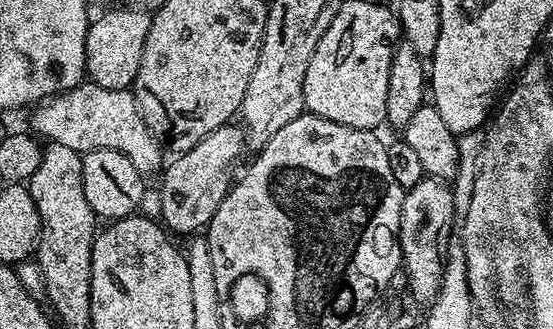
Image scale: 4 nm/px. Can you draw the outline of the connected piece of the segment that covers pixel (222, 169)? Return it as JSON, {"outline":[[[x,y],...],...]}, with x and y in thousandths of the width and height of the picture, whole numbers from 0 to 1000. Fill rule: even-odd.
{"outline":[[[410,380],[376,404],[376,416],[347,441],[347,453],[316,468],[309,495],[306,486],[304,505],[289,532],[293,568],[289,565],[286,596],[293,638],[291,675],[316,717],[349,717],[378,681],[398,611],[405,611],[420,565],[416,517],[421,514],[423,492],[436,477],[438,456],[447,456],[447,447],[443,395],[430,380]]]}

